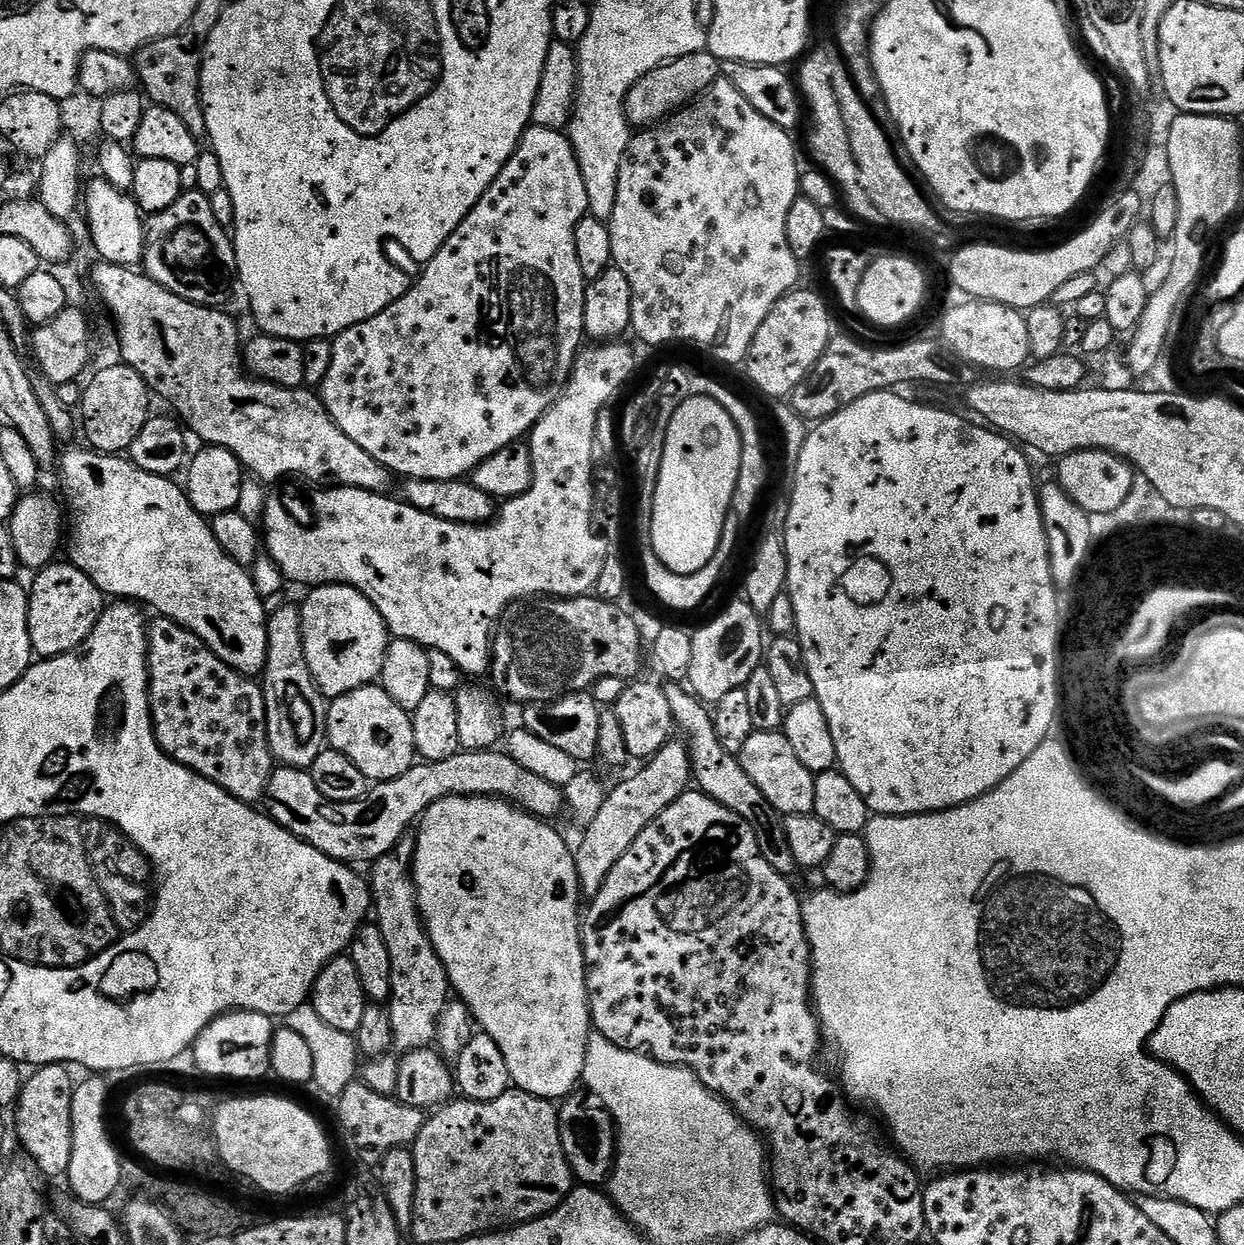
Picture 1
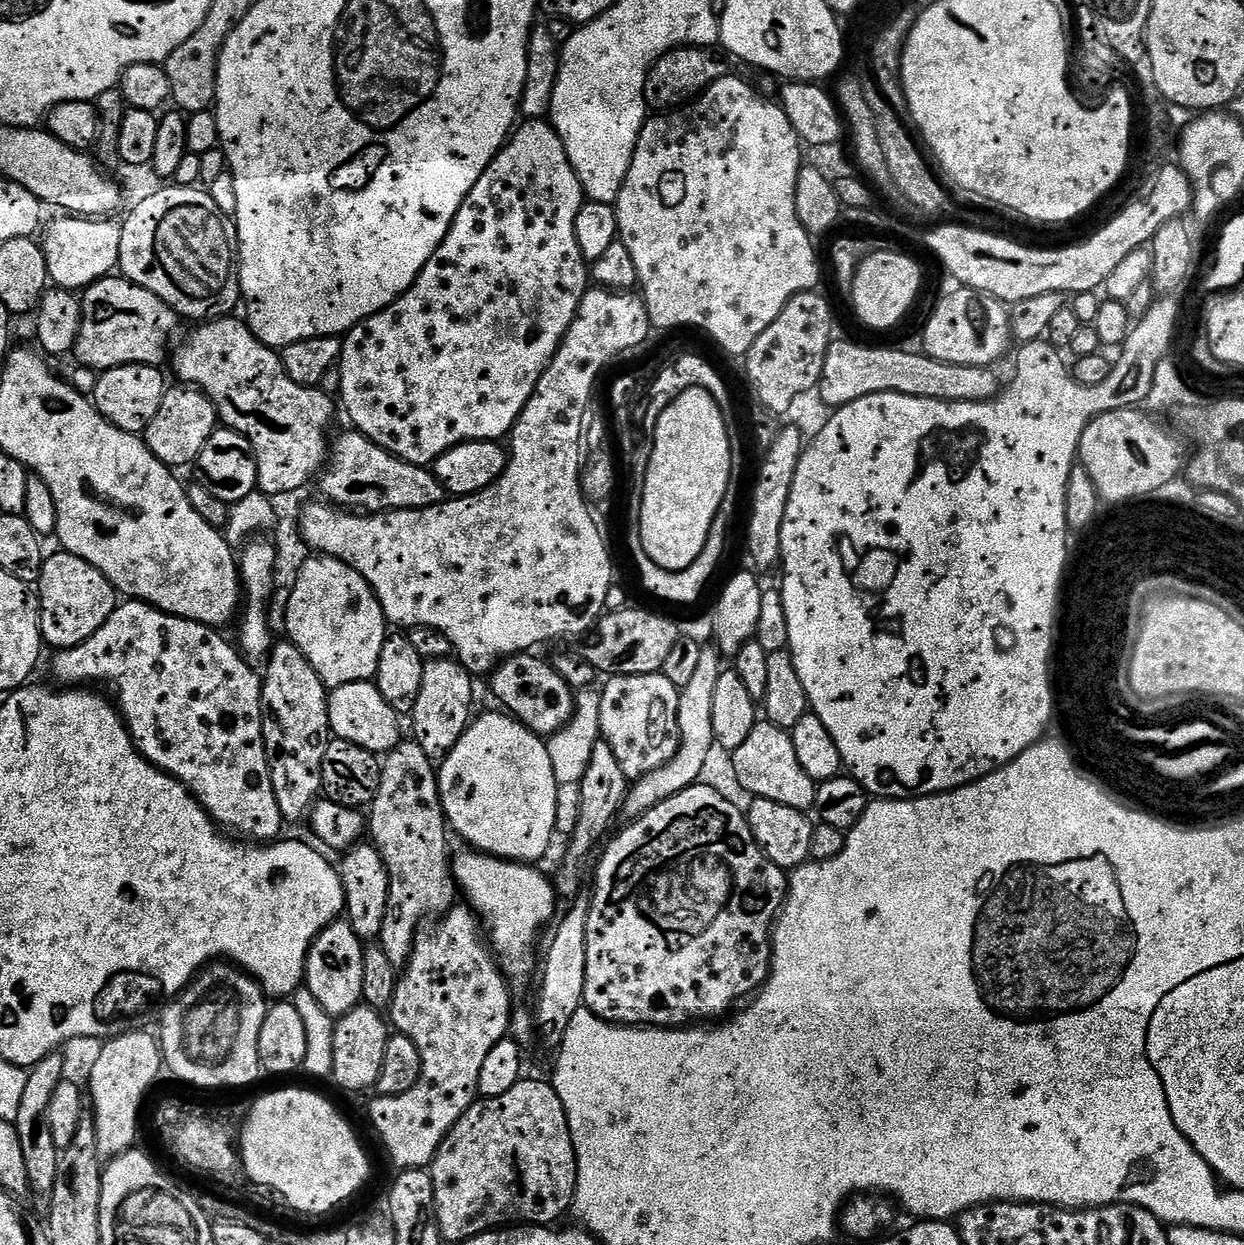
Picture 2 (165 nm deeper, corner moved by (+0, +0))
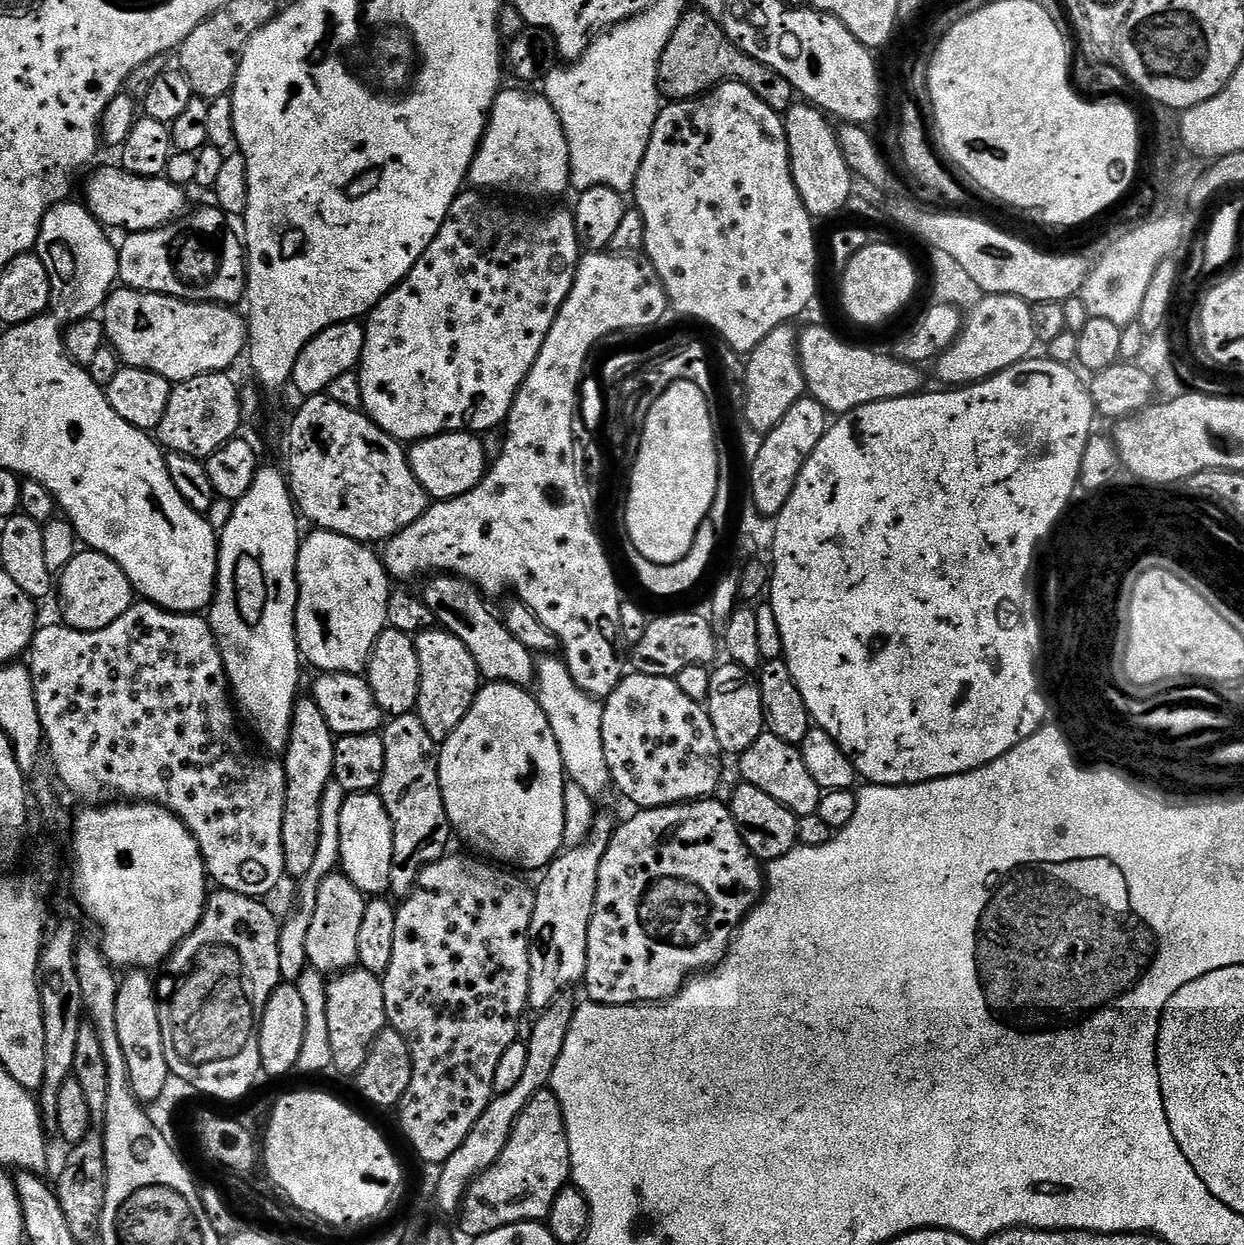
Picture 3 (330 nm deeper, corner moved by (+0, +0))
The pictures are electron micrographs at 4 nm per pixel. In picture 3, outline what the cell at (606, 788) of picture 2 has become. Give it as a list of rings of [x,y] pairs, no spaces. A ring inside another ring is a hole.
[[[597,811],[588,837],[576,848],[561,851],[543,873],[544,881],[536,888],[534,914],[528,927],[530,950],[530,986],[528,1008],[543,1010],[561,999],[571,984],[579,985],[586,970],[586,950],[590,918],[596,905],[598,870],[616,833],[618,819],[612,812]]]

